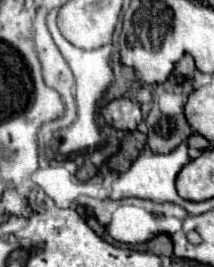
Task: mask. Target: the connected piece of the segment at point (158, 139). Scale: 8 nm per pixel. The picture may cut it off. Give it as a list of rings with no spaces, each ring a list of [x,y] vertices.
[[[158,101],[150,109],[146,125],[148,125],[148,147],[154,153],[168,153],[192,135],[192,127],[188,125],[184,113],[180,111],[176,115],[166,115],[160,111]]]

